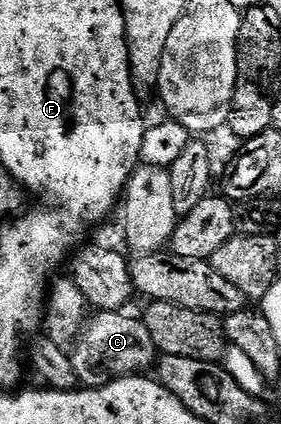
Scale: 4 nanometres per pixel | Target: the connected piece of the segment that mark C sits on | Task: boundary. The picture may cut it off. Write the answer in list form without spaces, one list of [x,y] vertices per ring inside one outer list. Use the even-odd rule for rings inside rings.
[[[98,311],[96,315],[90,322],[89,329],[80,333],[81,341],[76,341],[71,352],[74,368],[84,387],[102,388],[124,376],[148,373],[158,363],[159,351],[144,319],[137,317],[136,320],[133,316],[125,316],[124,311]]]

